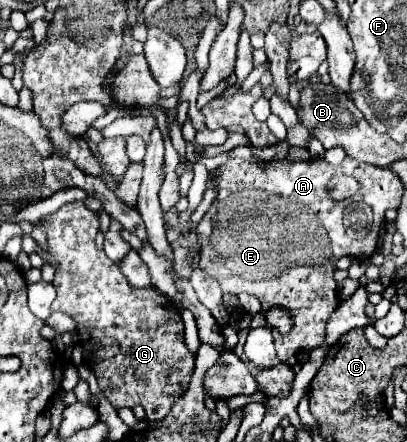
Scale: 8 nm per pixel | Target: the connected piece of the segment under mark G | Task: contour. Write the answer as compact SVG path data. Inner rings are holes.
M82 201L66 203L56 213L40 219L38 223L44 225L48 251L58 261L58 271L52 281L58 297L52 303L52 311L62 311L76 321L82 351L90 357L90 369L96 373L106 399L116 409L142 405L148 421L164 419L172 407L172 401L176 401L176 397L188 389L196 359L196 355L188 351L184 343L184 323L180 309L154 287L136 289L126 281L126 277L120 273L120 263L108 259L106 253L96 247L96 231L100 221L98 215L86 209Z

